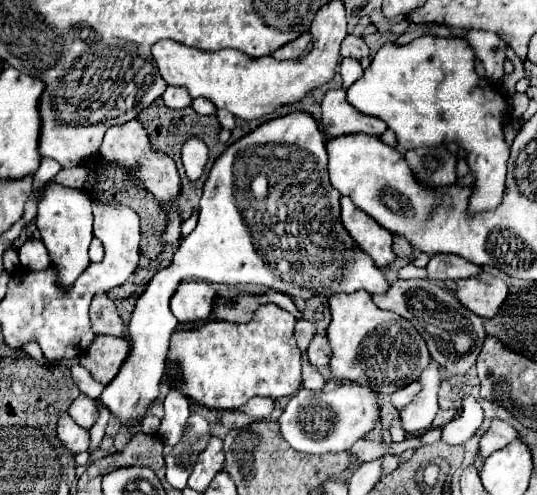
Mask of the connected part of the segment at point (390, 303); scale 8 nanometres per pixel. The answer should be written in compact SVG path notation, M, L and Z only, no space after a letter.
M407 264L397 270L397 276L404 280L395 280L387 292L375 294L373 302L383 310L391 310L407 318L427 342L431 358L437 360L449 374L453 376L467 374L467 370L477 362L481 346L487 338L481 318L469 312L449 290L437 286L433 280L408 280L427 279L425 268Z

